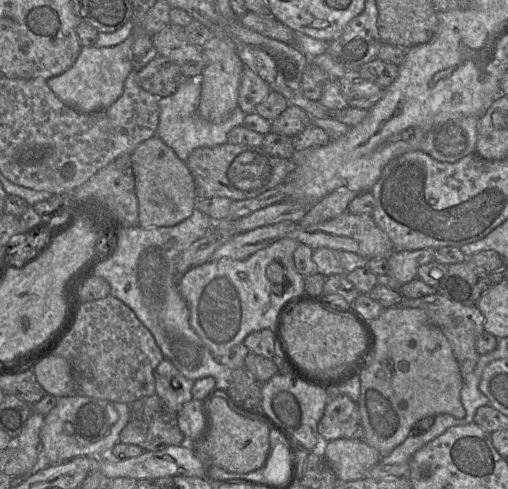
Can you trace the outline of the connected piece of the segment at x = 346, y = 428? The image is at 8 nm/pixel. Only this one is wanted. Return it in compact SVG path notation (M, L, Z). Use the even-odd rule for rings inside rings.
M330 395L317 430L327 442L350 438L350 434L360 424L357 402L345 395Z

